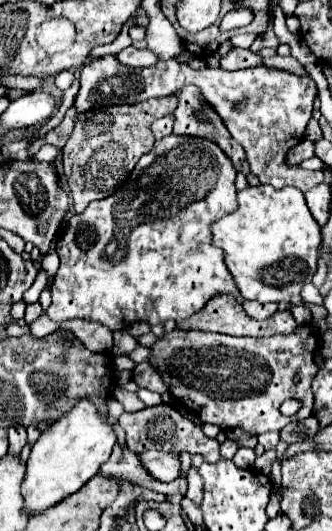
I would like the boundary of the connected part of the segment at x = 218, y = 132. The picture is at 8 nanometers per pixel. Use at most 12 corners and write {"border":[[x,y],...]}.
{"border":[[183,87],[173,134],[217,143],[239,171],[245,149],[223,127],[199,87]]}

